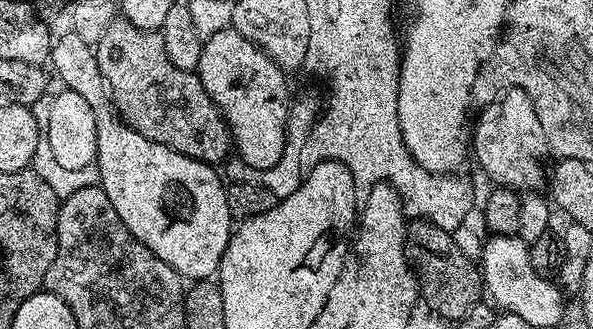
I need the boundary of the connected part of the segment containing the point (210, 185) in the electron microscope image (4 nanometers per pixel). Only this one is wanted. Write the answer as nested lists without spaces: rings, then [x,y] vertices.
[[[97,69],[74,71],[71,85],[84,100],[88,100],[96,116],[98,181],[108,200],[112,200],[112,208],[116,208],[120,220],[124,220],[128,232],[156,252],[156,256],[183,279],[213,279],[232,233],[223,175],[219,171],[218,175],[211,163],[156,144],[127,126],[114,109],[106,82]]]

